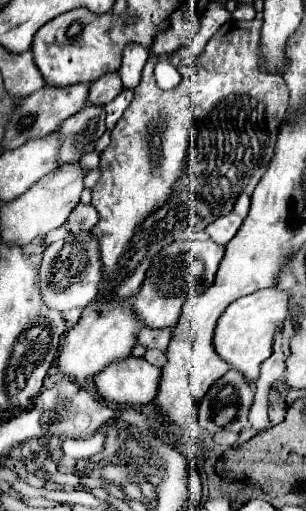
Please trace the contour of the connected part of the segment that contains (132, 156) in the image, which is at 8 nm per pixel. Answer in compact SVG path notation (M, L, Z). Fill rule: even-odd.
M230 19L230 21L226 21L210 37L204 51L196 59L180 61L176 65L180 75L182 75L182 81L178 83L178 87L174 87L170 91L162 91L156 85L156 79L154 79L154 67L156 67L158 61L162 61L162 55L152 53L148 57L144 73L142 73L142 81L134 89L134 99L130 101L128 109L124 111L124 115L120 117L116 129L112 131L110 145L100 155L100 165L98 165L100 167L100 179L92 187L92 205L98 207L98 215L100 215L100 221L92 229L92 235L96 237L96 241L100 245L100 261L102 261L102 281L100 281L98 297L102 297L102 299L128 299L128 297L132 297L140 289L140 285L144 281L144 273L150 267L152 257L158 255L162 247L166 247L174 239L178 239L178 233L182 235L186 227L202 225L202 229L204 229L216 217L222 217L224 213L230 213L236 199L238 199L238 195L244 191L244 187L248 185L254 171L268 167L268 163L274 155L276 137L278 137L278 131L280 131L280 125L282 125L282 119L284 119L284 113L286 113L286 107L288 107L288 87L284 85L284 79L276 77L274 73L260 73L260 29L262 29L262 19L252 19L252 21Z

